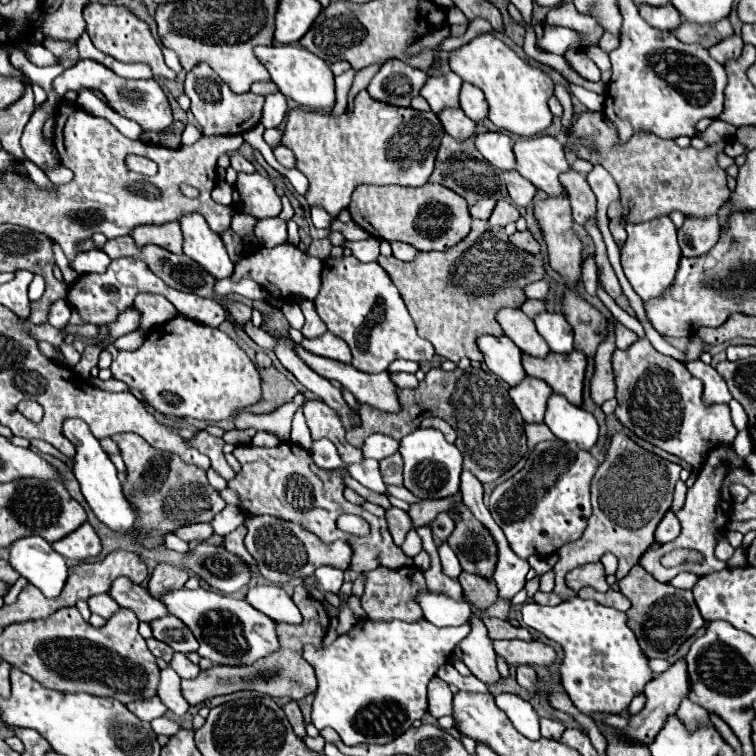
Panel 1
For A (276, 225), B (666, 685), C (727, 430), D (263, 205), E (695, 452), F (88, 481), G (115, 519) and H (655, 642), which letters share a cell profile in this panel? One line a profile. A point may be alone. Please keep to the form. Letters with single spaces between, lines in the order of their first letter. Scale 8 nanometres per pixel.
A
B
C E
D
F G
H

